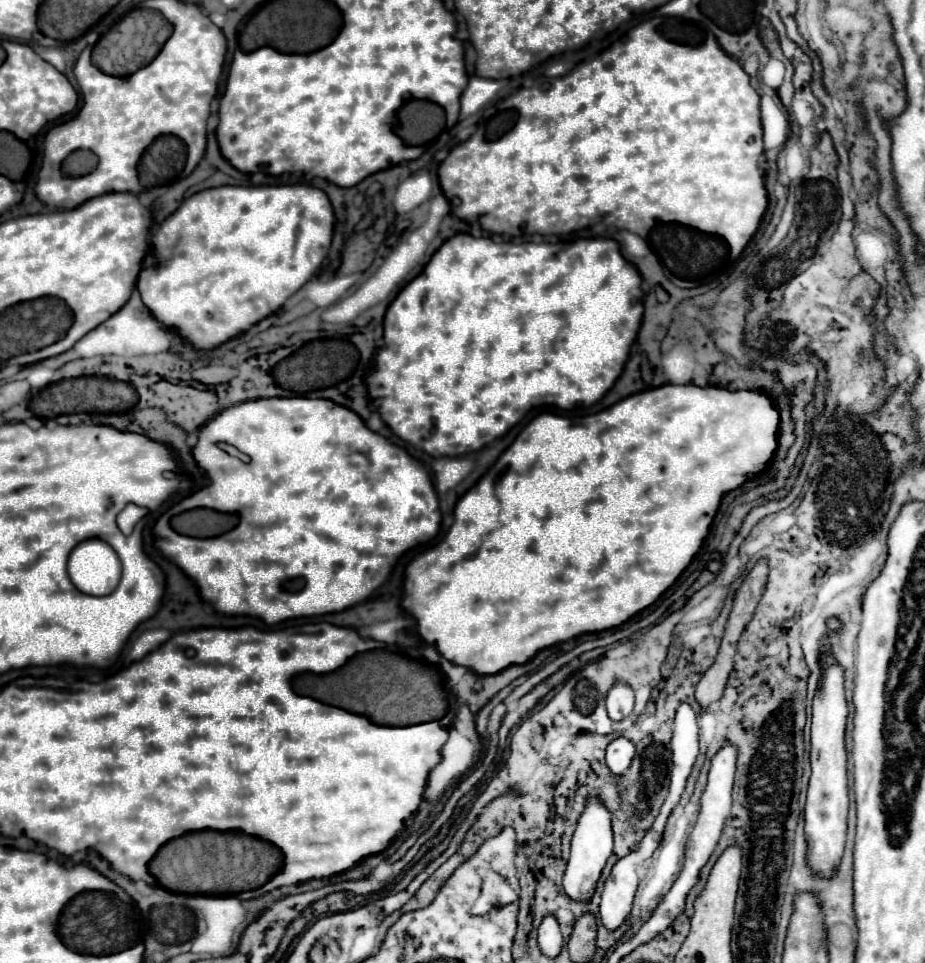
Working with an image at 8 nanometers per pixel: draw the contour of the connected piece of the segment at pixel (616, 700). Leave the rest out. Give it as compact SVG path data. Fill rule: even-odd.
M617 681L607 693L607 713L613 721L625 719L633 711L633 703L635 703L635 695L627 683Z

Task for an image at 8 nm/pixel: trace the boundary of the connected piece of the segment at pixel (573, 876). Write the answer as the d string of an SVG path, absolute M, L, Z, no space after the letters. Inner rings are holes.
M591 795L585 803L585 811L581 813L581 817L577 821L577 829L575 829L573 841L571 841L571 857L569 857L565 879L563 879L565 893L571 899L577 899L577 901L589 901L591 899L595 885L597 885L597 879L599 879L611 851L613 851L611 813L597 795Z

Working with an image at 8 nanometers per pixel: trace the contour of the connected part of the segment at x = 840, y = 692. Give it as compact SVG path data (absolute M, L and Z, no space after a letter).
M823 647L823 675L819 679L813 697L811 715L811 779L805 805L805 839L809 845L809 863L821 877L833 875L843 855L847 833L847 749L845 749L845 725L847 725L847 699L845 699L845 671L831 655L829 647Z

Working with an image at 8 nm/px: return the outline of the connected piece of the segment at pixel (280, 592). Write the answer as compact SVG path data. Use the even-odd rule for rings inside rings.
M273 397L273 399L255 399L255 401L245 401L245 403L233 405L225 411L221 411L219 415L215 415L211 421L207 421L201 427L201 433L197 437L197 445L193 447L193 459L195 459L199 471L207 477L207 485L201 487L199 491L195 491L193 495L181 499L179 503L175 503L171 509L163 513L153 526L161 527L161 533L158 529L154 530L153 537L155 537L155 547L159 549L159 553L163 557L167 557L169 561L175 561L175 565L189 579L195 581L199 595L203 599L207 599L223 615L251 615L251 617L265 621L267 625L275 625L279 621L293 619L293 617L315 617L315 615L327 615L327 613L337 613L337 611L349 609L355 603L361 603L363 599L367 599L389 577L395 561L405 551L413 549L415 545L431 541L439 531L441 513L439 513L437 493L435 493L433 481L431 481L429 473L425 471L425 467L419 465L417 461L413 461L405 449L387 443L385 437L367 429L367 425L363 423L363 419L357 413L349 411L347 407L337 407L337 403L329 403L329 399ZM221 443L229 443L229 445L237 447L241 453L249 455L251 461L245 465L239 459L227 455L219 447ZM197 507L207 507L207 509L215 509L215 511L223 511L223 513L237 513L239 525L219 537L213 537L213 539L181 537L181 534L171 531L170 521L174 516L189 511L189 509L197 509Z

